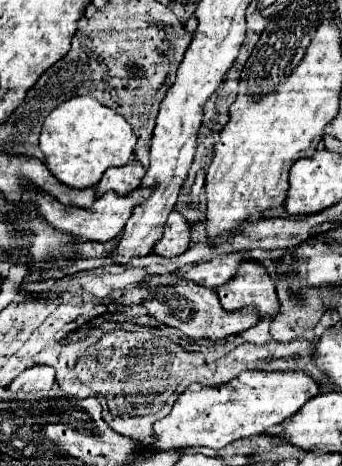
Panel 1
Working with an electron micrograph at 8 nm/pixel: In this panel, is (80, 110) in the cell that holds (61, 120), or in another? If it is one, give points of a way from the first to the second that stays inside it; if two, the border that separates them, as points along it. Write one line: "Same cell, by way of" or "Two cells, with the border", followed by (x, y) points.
Same cell, by way of (70, 116)

